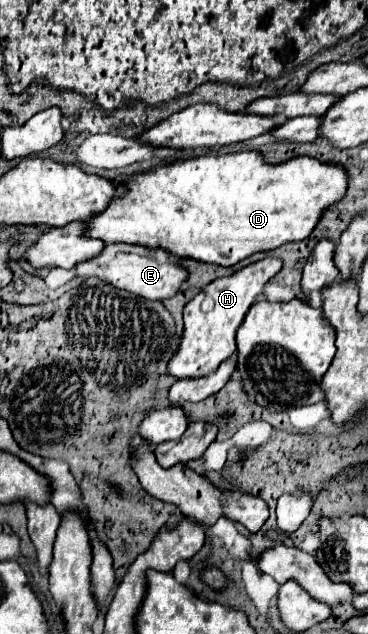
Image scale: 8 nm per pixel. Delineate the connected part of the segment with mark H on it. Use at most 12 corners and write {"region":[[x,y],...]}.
{"region":[[264,258],[216,278],[184,308],[172,378],[236,352],[236,330],[282,268]]}

